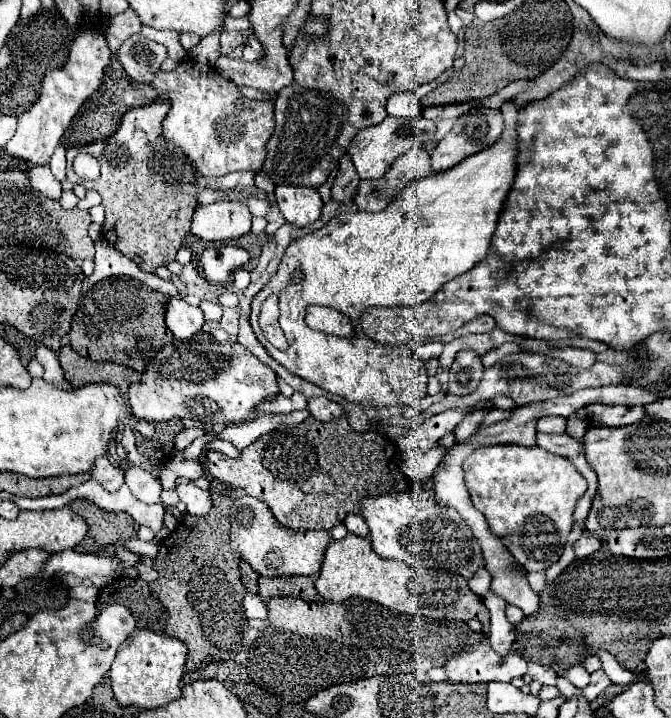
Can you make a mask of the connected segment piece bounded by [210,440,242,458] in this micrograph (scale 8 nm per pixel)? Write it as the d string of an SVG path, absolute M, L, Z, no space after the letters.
M214 440L214 442L210 442L210 446L212 446L212 450L224 452L224 454L228 454L232 458L240 458L240 452L242 452L232 442L226 442L226 440Z

